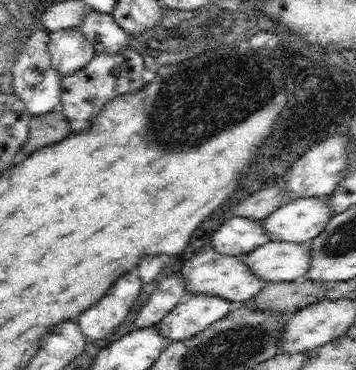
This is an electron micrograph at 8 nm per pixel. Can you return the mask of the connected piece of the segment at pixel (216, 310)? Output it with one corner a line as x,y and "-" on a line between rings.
188,294
155,326
164,338
181,341
196,336
201,330
224,318
234,305
218,296

